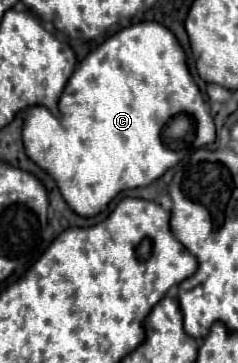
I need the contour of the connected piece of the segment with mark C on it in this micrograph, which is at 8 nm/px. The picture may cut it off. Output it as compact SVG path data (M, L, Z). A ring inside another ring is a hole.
M158 22L132 24L106 38L76 66L66 82L56 110L32 106L26 110L22 126L26 154L56 180L60 194L80 216L96 216L122 190L152 184L168 168L188 158L192 150L212 144L214 138L216 132L210 108L190 76L184 50L180 48L176 36ZM176 114L188 114L196 128L190 130L190 136L182 138L182 144L164 144L162 130Z

